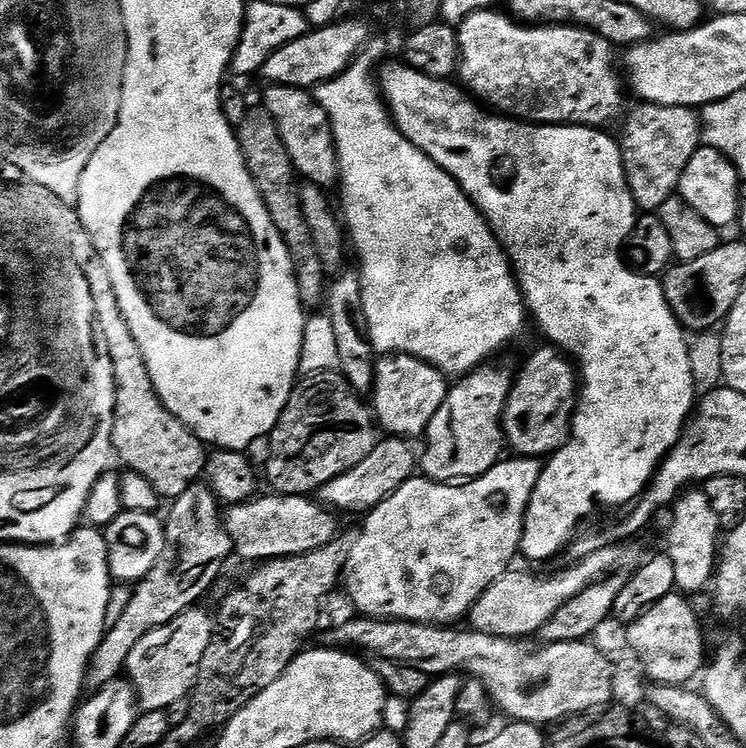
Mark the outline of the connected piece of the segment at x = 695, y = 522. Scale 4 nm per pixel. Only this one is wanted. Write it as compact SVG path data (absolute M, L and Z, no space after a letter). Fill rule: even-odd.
M688 490L671 505L672 525L668 528L666 555L674 562L676 587L681 593L700 592L713 583L718 571L718 553L722 548L722 529L718 514L710 507L703 490Z

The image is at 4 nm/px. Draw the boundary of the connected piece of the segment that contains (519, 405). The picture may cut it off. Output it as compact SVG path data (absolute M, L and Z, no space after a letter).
M543 346L515 373L504 407L504 439L518 456L547 458L568 441L578 399L578 368L558 348Z

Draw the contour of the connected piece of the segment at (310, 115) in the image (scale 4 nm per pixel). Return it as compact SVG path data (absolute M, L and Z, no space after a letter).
M273 84L265 87L265 89L262 107L265 112L270 114L270 118L274 118L274 126L278 126L278 134L282 134L286 154L290 154L290 162L296 168L297 177L325 190L335 189L340 179L340 159L336 149L336 139L332 133L332 123L326 114L326 110L322 110L322 106L317 102L315 95L307 88Z

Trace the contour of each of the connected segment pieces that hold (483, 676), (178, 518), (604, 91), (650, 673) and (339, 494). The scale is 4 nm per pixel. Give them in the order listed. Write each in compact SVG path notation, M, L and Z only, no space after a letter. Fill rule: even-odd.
M360 616L355 619L348 620L345 624L338 625L333 632L326 633L323 643L337 650L355 650L360 654L369 652L369 657L386 658L395 664L405 664L411 668L417 668L430 678L449 674L467 674L469 677L476 677L482 681L490 693L491 703L495 707L497 704L509 716L507 719L512 722L556 726L571 717L607 709L613 703L613 701L611 702L612 696L614 697L612 663L596 649L595 643L588 640L558 642L557 644L544 642L541 643L541 648L524 648L526 646L524 640L498 638L471 630L459 632L459 627L456 626L418 624L409 620L372 620L368 616Z
M194 486L175 497L171 504L168 520L166 516L163 521L164 552L148 579L139 581L132 588L130 606L126 606L122 618L118 618L118 622L111 624L105 631L88 669L86 684L89 689L99 690L106 687L111 680L121 679L134 646L138 646L138 642L142 642L142 638L146 638L150 630L166 626L166 622L178 618L178 614L199 605L203 601L200 599L207 594L208 587L219 578L224 563L233 559L234 549L224 525L222 504L211 488Z
M498 11L470 14L459 24L458 76L463 87L489 109L513 120L598 129L608 126L604 124L619 114L624 92L626 96L626 80L614 45L589 28L521 24Z
M673 594L662 598L662 602L654 602L654 606L650 606L650 610L646 610L646 614L642 614L642 618L638 618L632 624L628 625L628 637L630 638L630 646L634 651L636 651L636 660L641 666L644 667L644 675L649 681L655 682L657 684L682 684L687 685L692 682L692 679L699 677L701 675L702 669L706 664L706 656L704 660L704 632L700 629L700 620L696 617L696 612L687 604L684 600L685 597L680 594Z
M388 436L381 439L374 446L374 450L370 450L370 454L366 454L366 458L362 458L362 462L358 462L358 466L354 470L334 478L320 489L319 503L340 514L343 512L360 512L359 514L371 512L387 496L394 494L394 490L398 490L406 481L417 475L418 448L416 452L416 448L412 444L415 443L411 439L399 436Z

